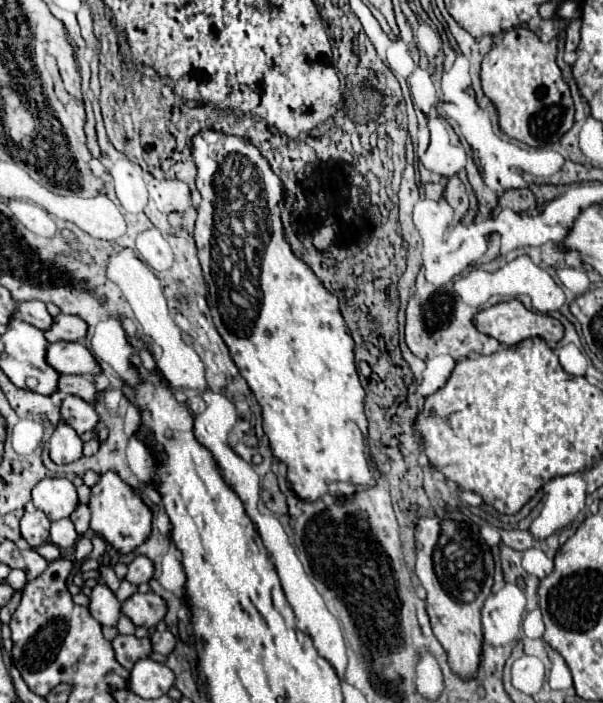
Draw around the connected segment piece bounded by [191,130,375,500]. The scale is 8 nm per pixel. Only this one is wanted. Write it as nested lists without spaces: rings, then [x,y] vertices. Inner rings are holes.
[[[201,130],[191,140],[191,156],[197,166],[197,192],[201,194],[201,202],[197,206],[197,222],[195,222],[195,244],[199,250],[199,262],[203,268],[203,276],[207,282],[207,302],[211,308],[213,322],[217,326],[217,332],[225,340],[233,362],[237,364],[241,376],[249,384],[253,396],[261,404],[263,410],[263,430],[269,438],[273,454],[287,464],[287,480],[293,488],[293,492],[303,500],[317,500],[325,494],[325,488],[333,496],[345,496],[353,494],[357,488],[371,488],[375,484],[375,472],[369,464],[367,452],[368,420],[363,412],[363,398],[365,390],[359,382],[355,362],[353,362],[353,338],[349,336],[349,328],[339,312],[337,298],[317,280],[313,270],[293,254],[289,242],[285,240],[285,230],[281,222],[281,202],[283,202],[283,184],[279,176],[271,170],[267,158],[243,136],[231,136],[219,130]]]

